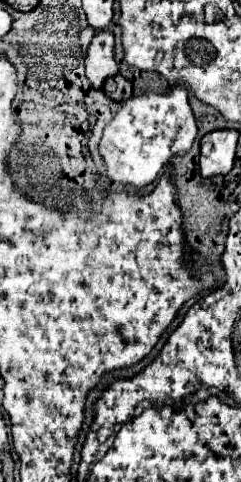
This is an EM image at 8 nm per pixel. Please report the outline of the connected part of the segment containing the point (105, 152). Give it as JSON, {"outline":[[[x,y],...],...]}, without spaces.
{"outline":[[[176,87],[168,95],[144,93],[140,97],[130,97],[106,125],[98,147],[106,163],[106,175],[114,183],[144,189],[158,177],[172,157],[190,151],[196,131],[196,119],[188,105],[188,91],[184,87]]]}

